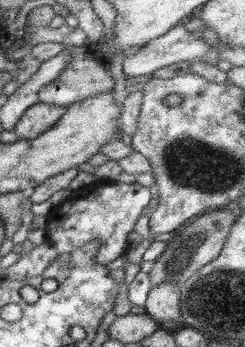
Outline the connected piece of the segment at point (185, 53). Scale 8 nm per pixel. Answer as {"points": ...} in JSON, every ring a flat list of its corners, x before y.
{"points":[[177,24,147,45,138,47,133,56,123,58,122,72,129,78,151,76,156,70,177,62,199,61,207,50,209,46,203,40,194,38,183,25]]}

